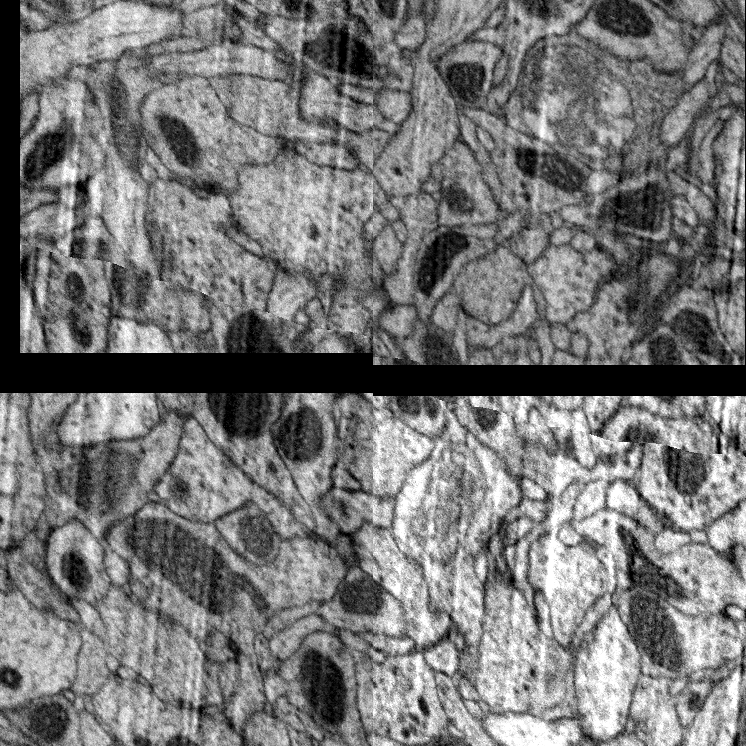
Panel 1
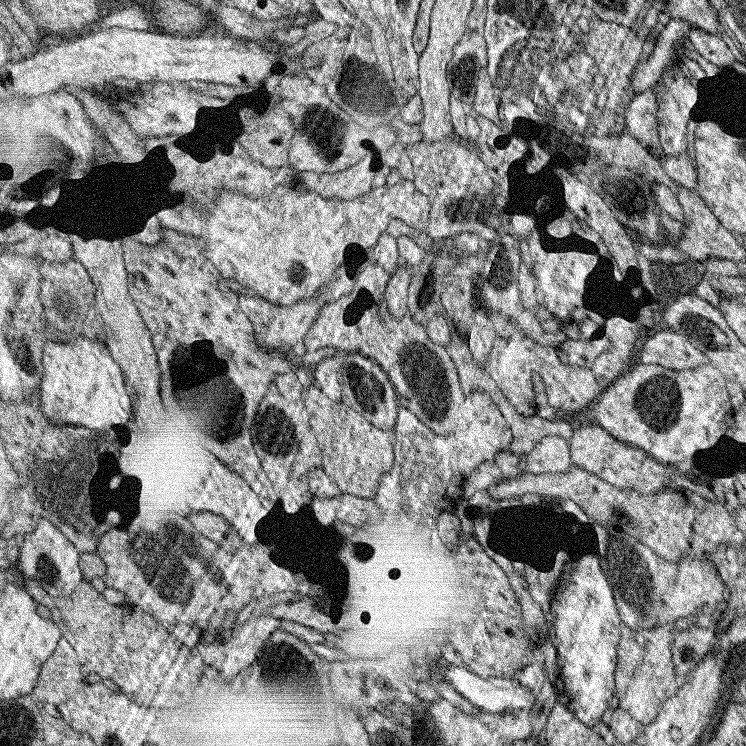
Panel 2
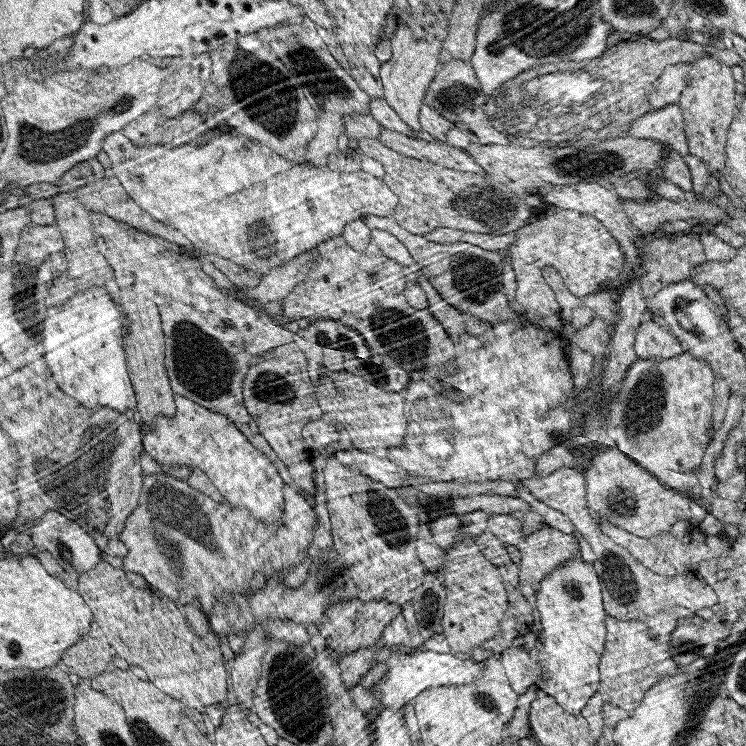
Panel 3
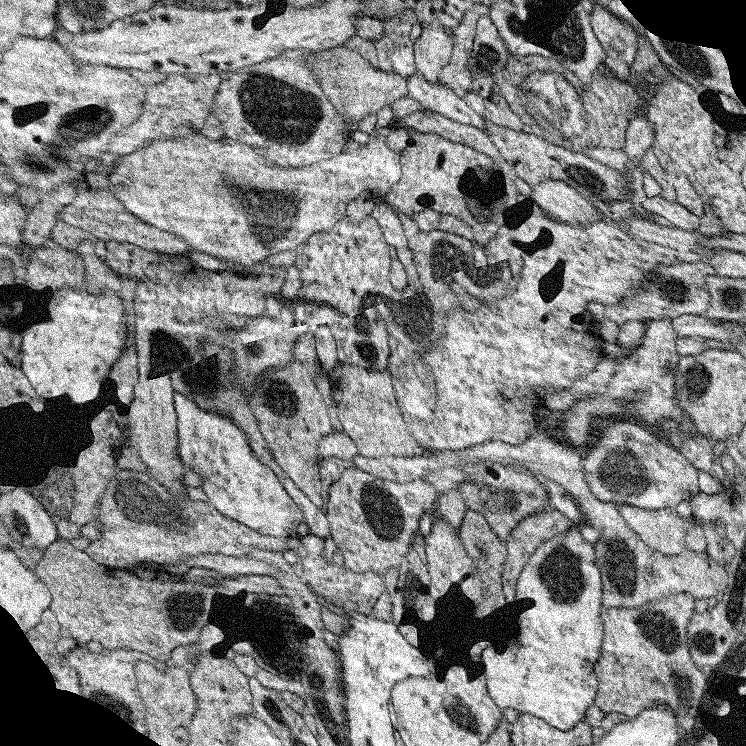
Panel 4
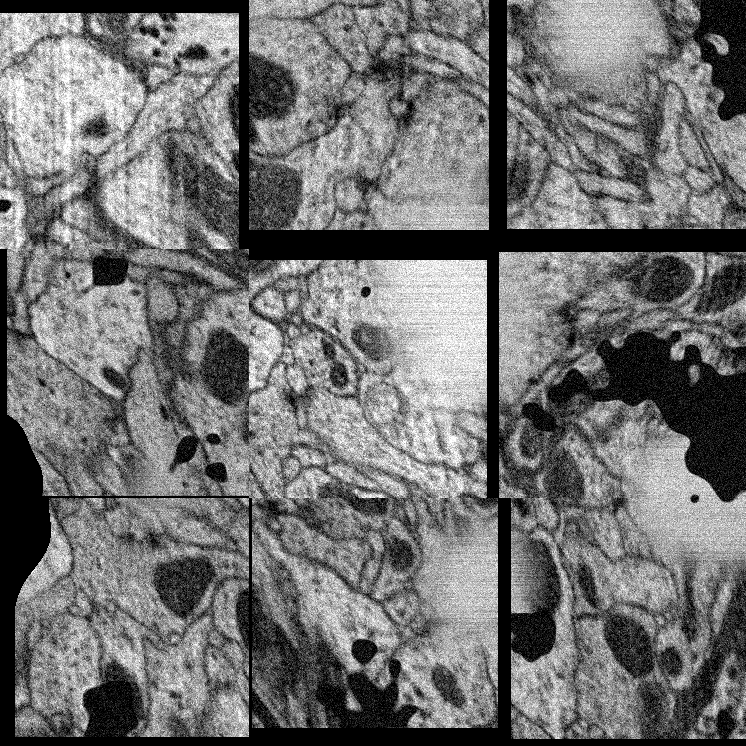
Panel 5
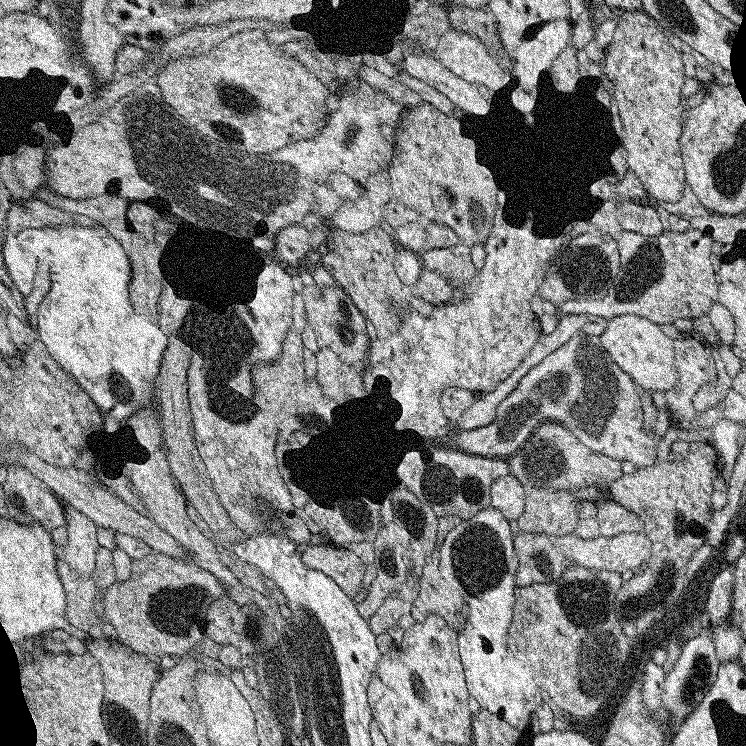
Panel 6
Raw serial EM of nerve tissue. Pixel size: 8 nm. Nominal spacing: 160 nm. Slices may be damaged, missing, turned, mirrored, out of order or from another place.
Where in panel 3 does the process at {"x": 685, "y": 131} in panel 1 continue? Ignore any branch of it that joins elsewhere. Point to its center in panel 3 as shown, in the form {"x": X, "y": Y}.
{"x": 665, "y": 124}

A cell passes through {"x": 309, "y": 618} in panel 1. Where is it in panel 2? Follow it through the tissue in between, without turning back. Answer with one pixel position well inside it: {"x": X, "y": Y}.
{"x": 234, "y": 656}

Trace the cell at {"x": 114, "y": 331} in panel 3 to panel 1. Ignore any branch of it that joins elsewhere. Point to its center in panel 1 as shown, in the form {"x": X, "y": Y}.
{"x": 121, "y": 403}

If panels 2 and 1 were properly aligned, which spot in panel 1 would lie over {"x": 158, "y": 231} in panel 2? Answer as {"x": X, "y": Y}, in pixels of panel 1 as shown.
{"x": 166, "y": 187}

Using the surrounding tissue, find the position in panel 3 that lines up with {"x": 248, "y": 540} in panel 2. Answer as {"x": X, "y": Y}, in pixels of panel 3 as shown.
{"x": 249, "y": 500}

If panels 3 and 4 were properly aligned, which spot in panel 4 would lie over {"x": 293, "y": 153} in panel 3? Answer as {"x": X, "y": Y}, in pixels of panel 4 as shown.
{"x": 319, "y": 158}

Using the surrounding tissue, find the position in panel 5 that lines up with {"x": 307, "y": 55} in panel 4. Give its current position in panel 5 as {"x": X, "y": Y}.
{"x": 291, "y": 27}

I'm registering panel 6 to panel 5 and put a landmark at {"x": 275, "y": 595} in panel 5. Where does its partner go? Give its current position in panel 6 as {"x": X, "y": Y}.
{"x": 293, "y": 615}

